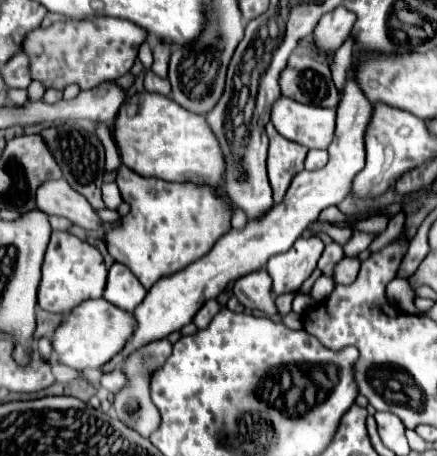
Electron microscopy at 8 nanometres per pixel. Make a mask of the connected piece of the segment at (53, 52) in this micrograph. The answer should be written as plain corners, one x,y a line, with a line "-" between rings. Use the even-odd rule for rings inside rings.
99,16
95,20
67,20
51,28
37,28
23,42
23,50
31,58
33,80
41,80
47,88
55,86
59,90
75,82
81,90
89,90
103,80
115,80
127,74
145,38
147,32
133,22

